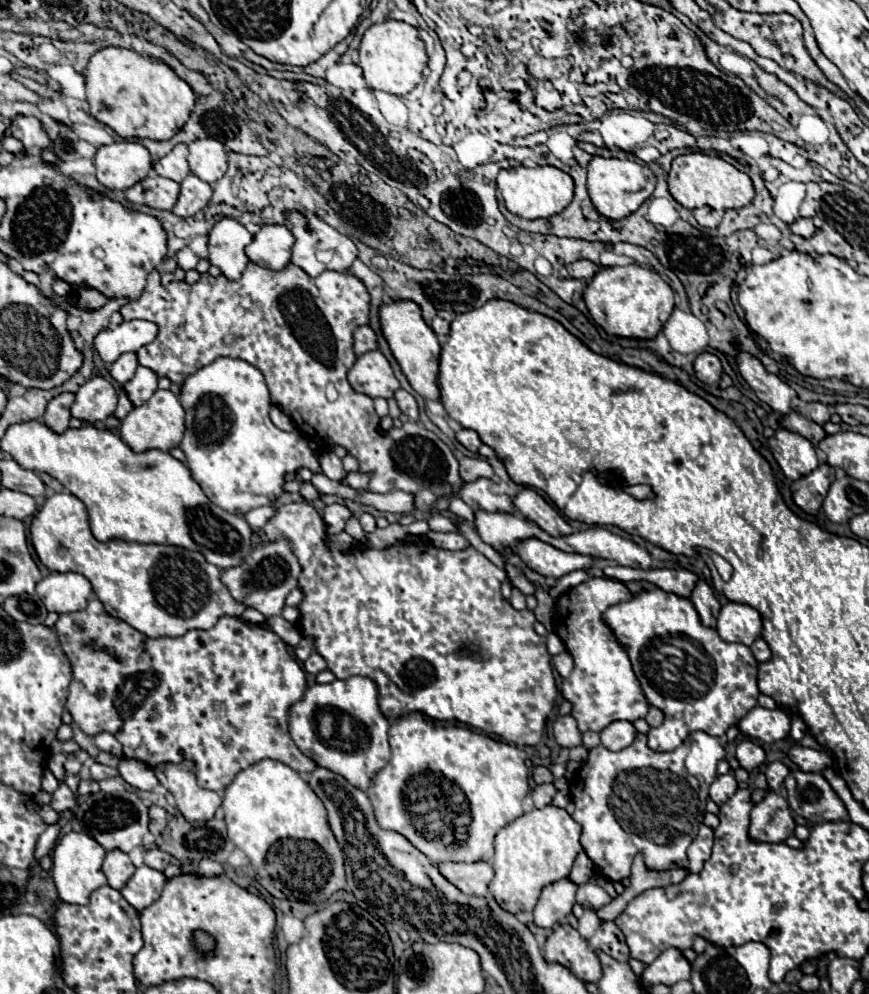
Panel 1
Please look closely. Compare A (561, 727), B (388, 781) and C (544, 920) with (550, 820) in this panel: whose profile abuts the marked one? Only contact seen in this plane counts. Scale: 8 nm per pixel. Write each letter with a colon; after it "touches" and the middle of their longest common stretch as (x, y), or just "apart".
A: apart
B: touches (501, 829)
C: touches (542, 889)

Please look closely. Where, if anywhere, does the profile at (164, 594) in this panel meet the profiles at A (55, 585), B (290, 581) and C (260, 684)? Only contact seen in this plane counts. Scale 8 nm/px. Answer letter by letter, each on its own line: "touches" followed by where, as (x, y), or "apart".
A: touches (81, 575)
B: touches (230, 593)
C: touches (158, 637)

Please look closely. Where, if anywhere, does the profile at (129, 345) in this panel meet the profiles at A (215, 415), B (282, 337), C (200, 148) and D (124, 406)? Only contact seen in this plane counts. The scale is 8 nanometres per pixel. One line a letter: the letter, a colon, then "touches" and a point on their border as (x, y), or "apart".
A: apart
B: touches (149, 321)
C: apart
D: apart

